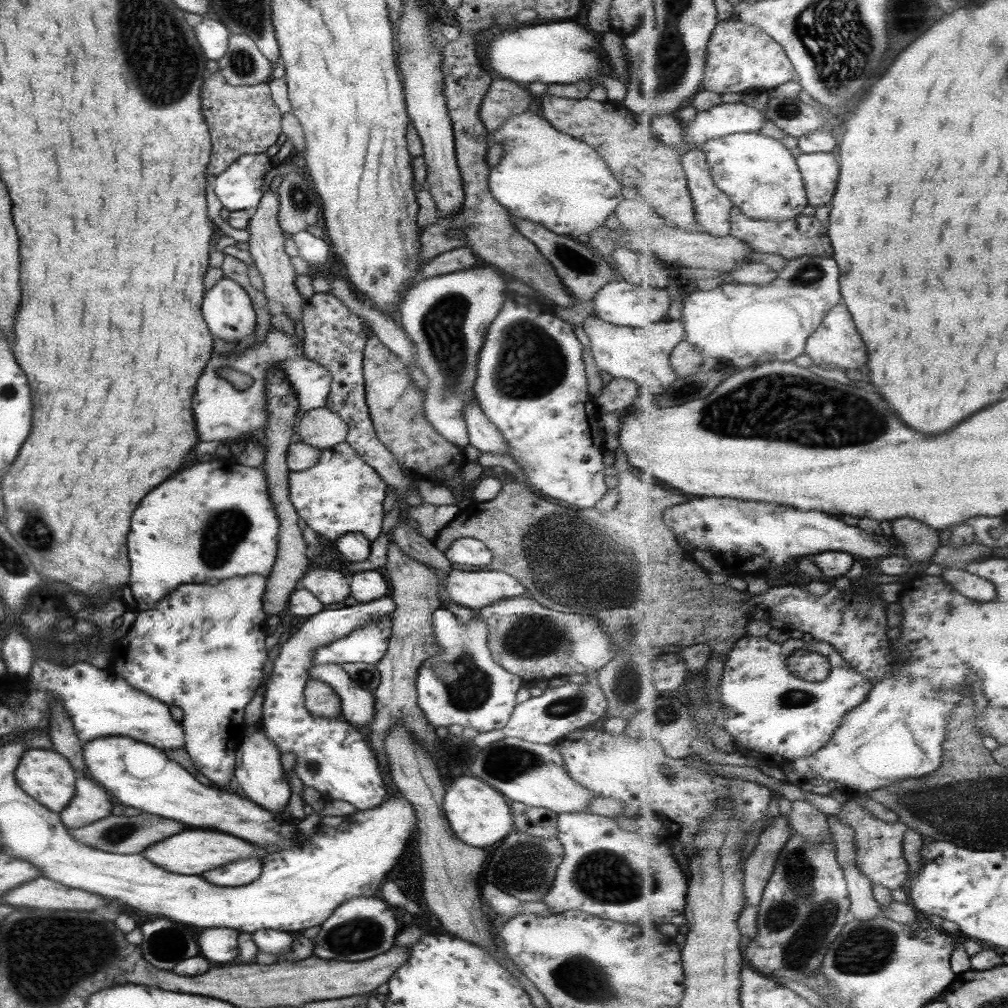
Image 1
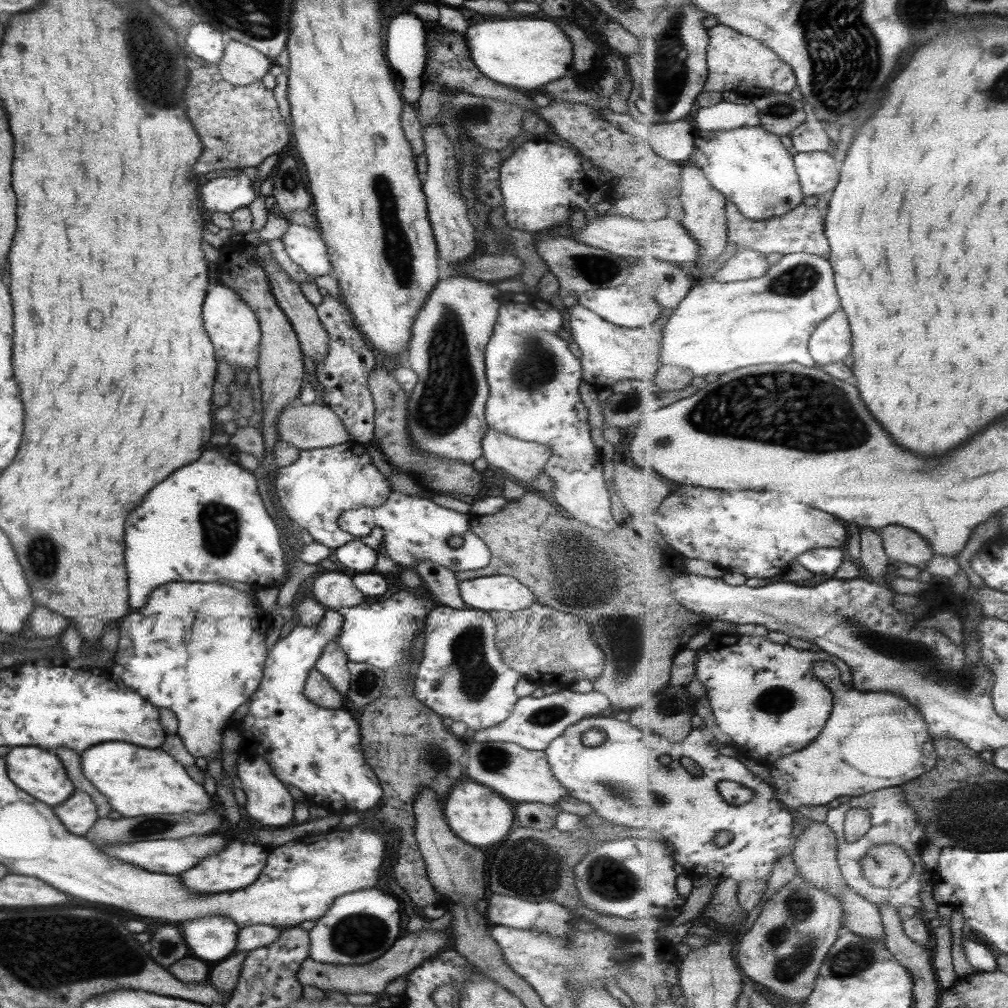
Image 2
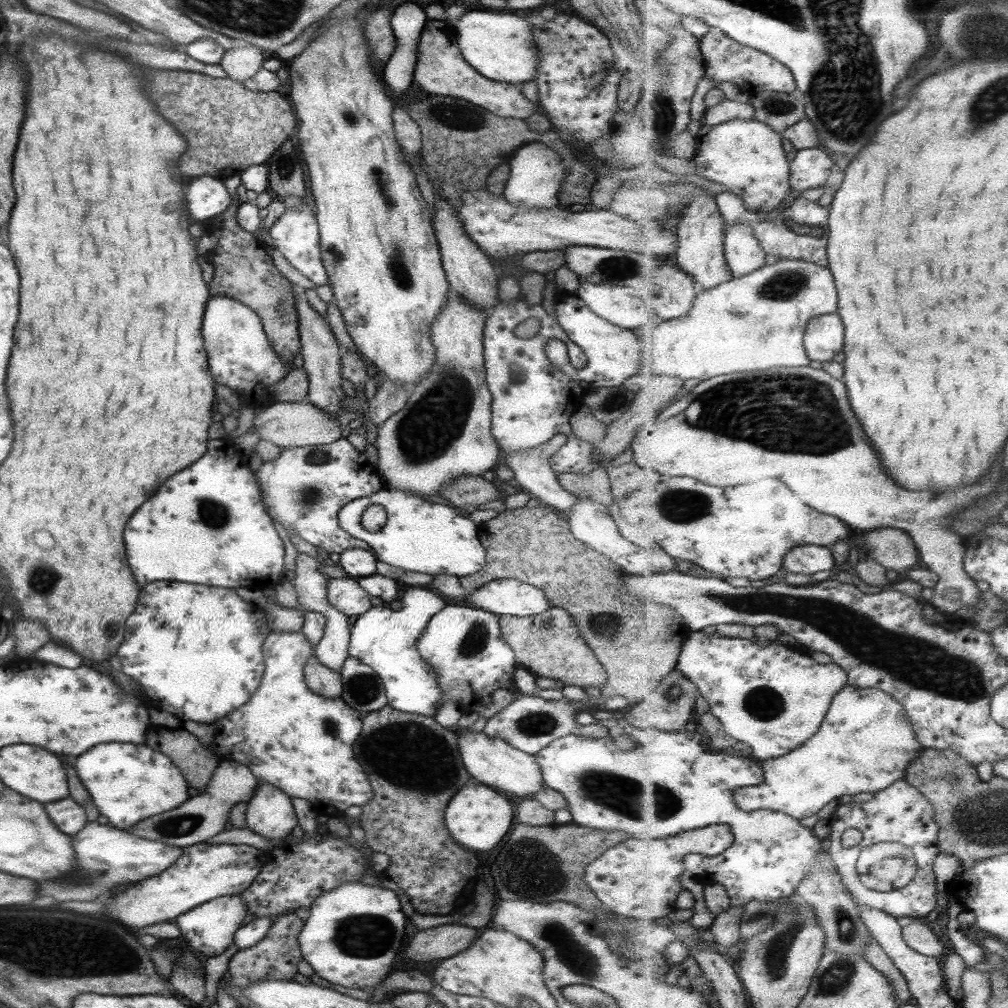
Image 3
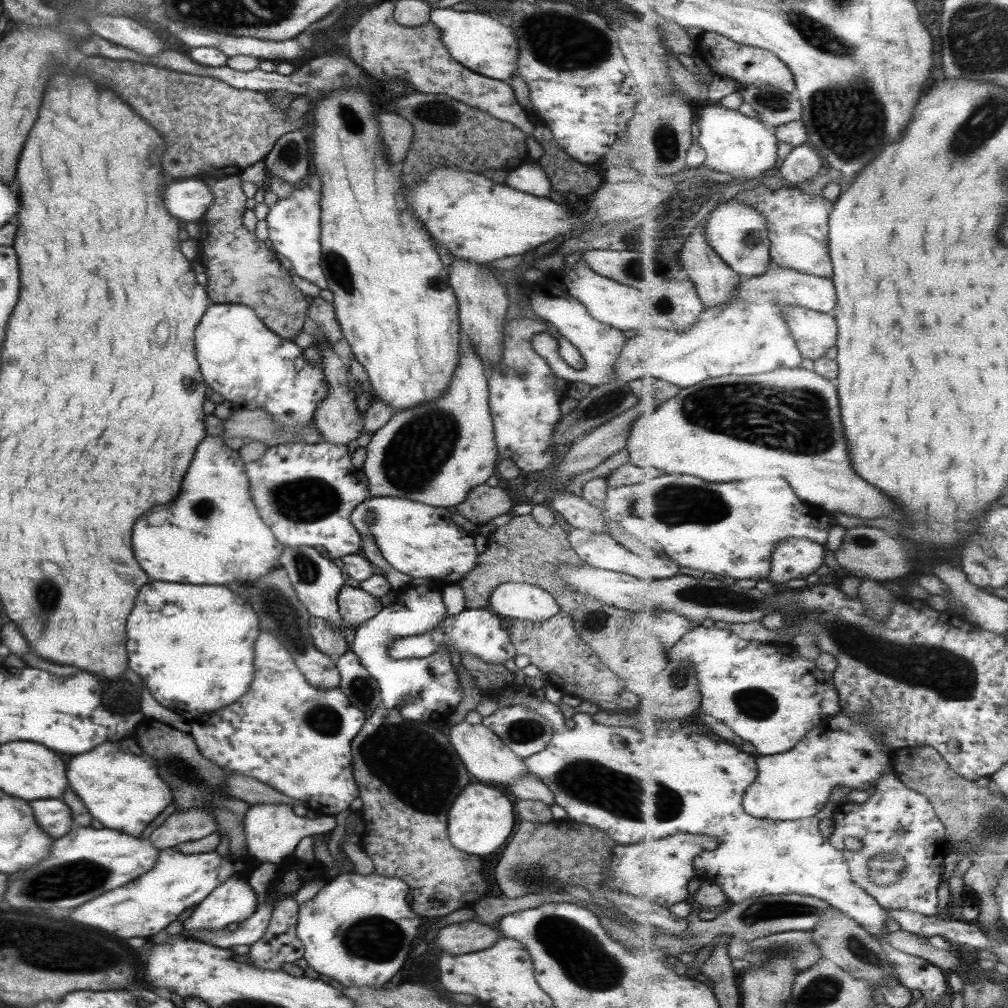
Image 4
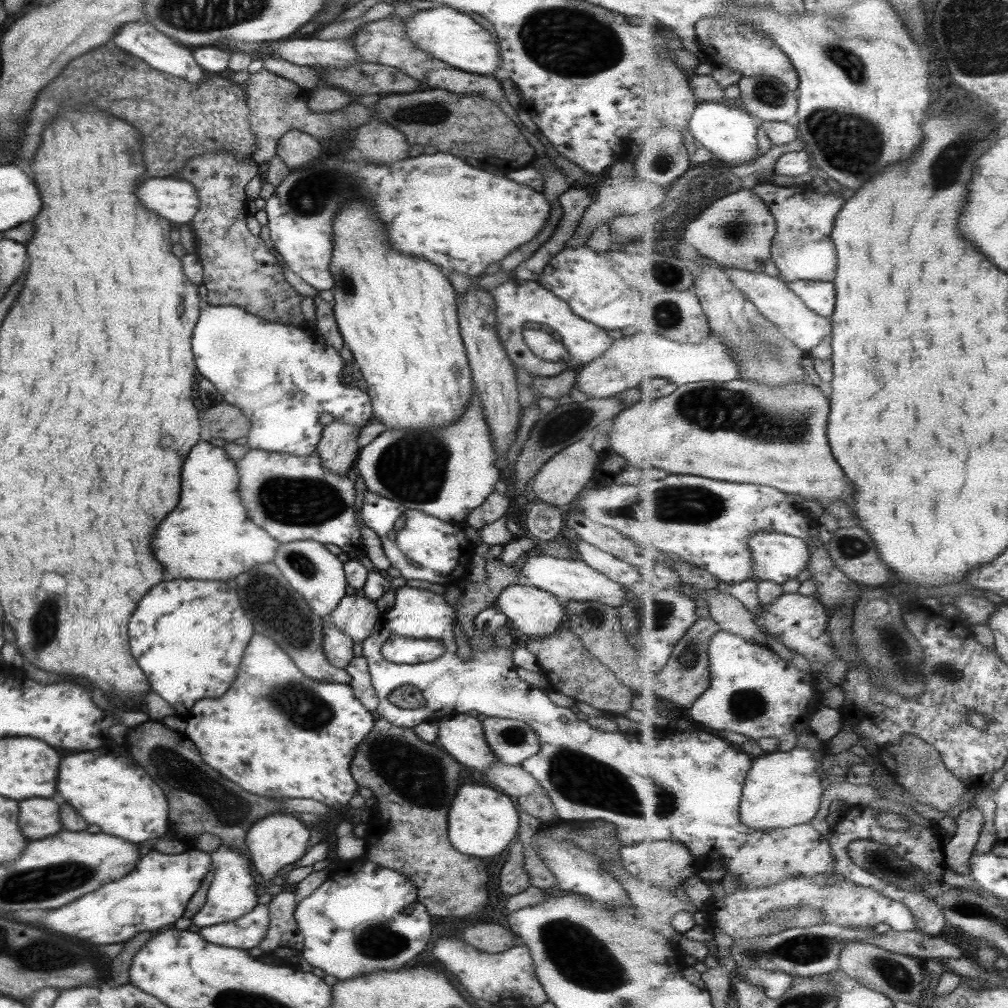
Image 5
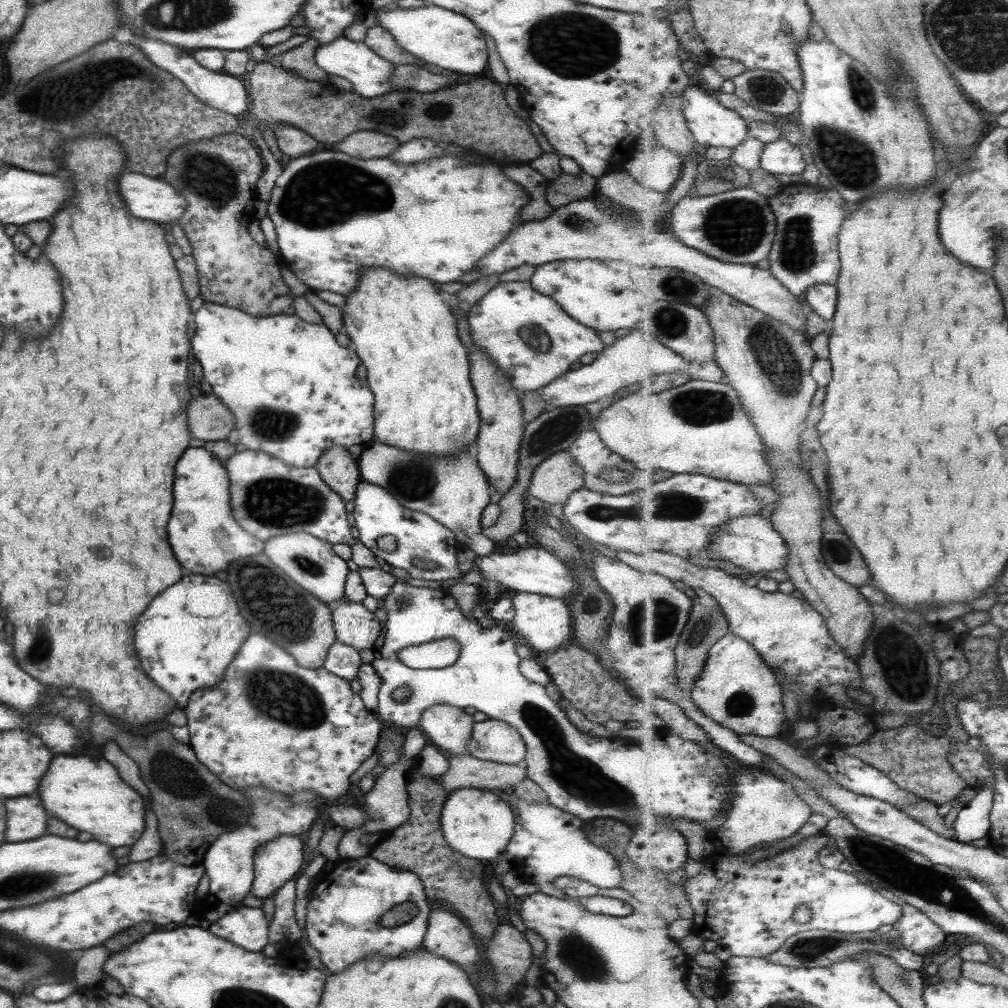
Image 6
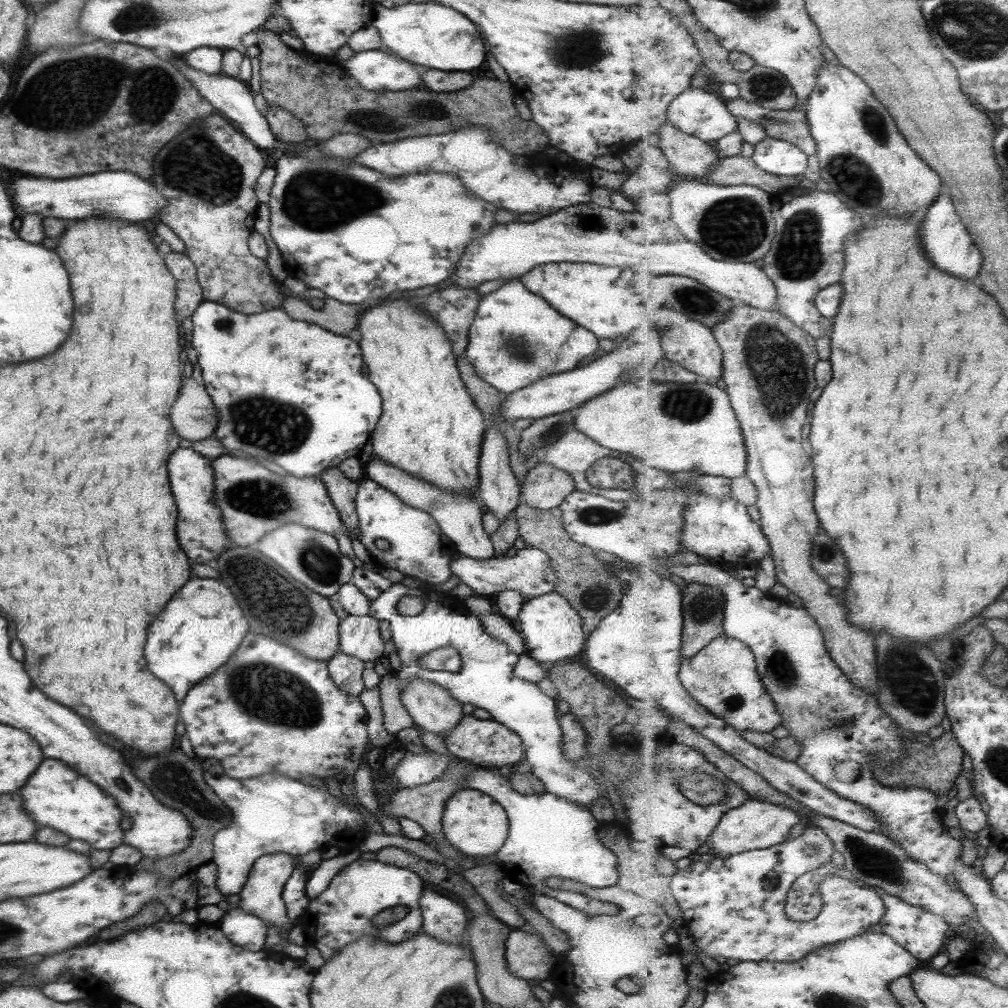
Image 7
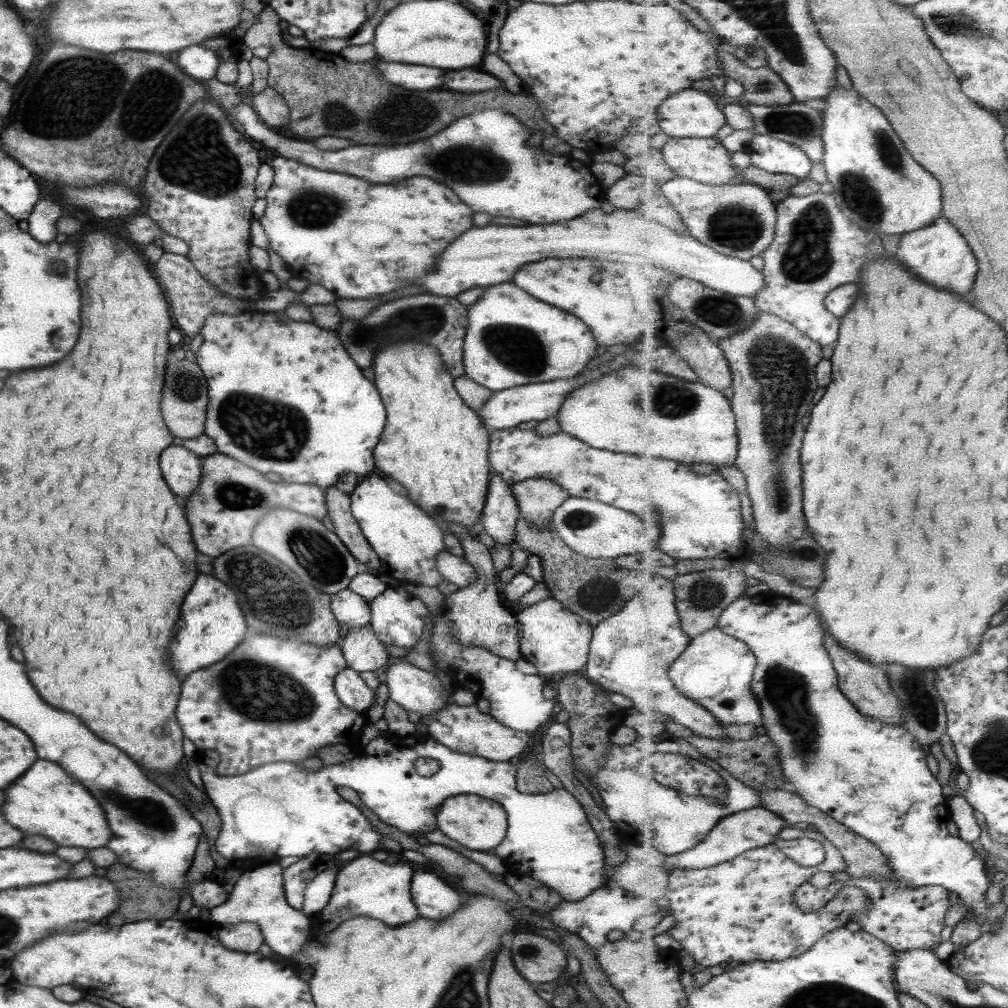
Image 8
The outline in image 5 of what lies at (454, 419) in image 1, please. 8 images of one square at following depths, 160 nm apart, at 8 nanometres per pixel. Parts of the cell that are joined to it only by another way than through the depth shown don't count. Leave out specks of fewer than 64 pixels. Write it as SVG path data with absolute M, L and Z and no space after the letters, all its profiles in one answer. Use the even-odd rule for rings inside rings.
M471 396L465 405L465 414L459 415L457 422L449 424L449 426L443 426L443 428L425 428L425 430L385 430L377 436L370 444L361 448L358 451L357 459L353 462L353 467L357 471L357 474L363 479L366 490L371 494L376 494L381 498L388 498L393 502L398 502L401 506L406 506L409 509L420 510L422 513L434 516L435 518L441 519L443 522L453 524L464 520L465 515L474 509L477 505L480 505L487 495L494 491L494 484L499 479L499 470L495 464L495 453L493 452L493 442L489 438L489 430L485 426L485 420L483 420L483 414L481 414L481 405L478 404L477 398Z

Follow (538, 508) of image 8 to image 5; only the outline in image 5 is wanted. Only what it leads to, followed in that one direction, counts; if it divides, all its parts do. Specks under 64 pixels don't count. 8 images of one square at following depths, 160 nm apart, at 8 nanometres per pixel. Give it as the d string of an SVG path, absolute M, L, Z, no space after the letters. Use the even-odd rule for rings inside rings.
M582 440L571 444L539 467L531 484L534 495L541 502L556 507L573 502L577 494L584 489L584 485L593 478L598 458L600 453L597 454L591 450L590 444L585 444Z

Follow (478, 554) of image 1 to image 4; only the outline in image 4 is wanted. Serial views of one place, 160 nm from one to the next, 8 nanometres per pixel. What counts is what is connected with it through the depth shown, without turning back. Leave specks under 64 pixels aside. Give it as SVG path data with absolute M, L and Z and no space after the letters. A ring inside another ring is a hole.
M381 495L367 497L348 516L359 536L370 534L381 558L391 566L412 578L441 578L441 584L457 584L458 580L473 570L478 553L474 548L473 535L451 521L446 508L437 508L413 502L406 498ZM366 510L373 510L373 524L365 523Z

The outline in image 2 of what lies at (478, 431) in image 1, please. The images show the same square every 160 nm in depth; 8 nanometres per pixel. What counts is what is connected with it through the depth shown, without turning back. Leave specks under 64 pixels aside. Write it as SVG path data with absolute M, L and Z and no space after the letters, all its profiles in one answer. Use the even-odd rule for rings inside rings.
M487 429L481 438L481 456L489 470L501 468L527 488L543 474L543 465L551 451L537 443L509 438L505 433Z

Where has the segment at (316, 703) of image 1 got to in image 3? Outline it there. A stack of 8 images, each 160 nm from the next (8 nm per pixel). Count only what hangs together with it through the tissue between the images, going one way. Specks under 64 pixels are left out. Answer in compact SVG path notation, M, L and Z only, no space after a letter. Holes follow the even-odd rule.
M312 654L304 664L304 681L307 689L323 698L340 698L340 673L325 668Z

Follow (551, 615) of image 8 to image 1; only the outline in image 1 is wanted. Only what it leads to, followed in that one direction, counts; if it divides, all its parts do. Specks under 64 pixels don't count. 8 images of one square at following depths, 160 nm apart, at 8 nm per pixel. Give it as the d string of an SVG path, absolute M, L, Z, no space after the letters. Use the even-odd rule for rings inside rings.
M450 568L440 584L442 597L468 609L482 609L523 592L523 586L512 576L495 570L463 571Z

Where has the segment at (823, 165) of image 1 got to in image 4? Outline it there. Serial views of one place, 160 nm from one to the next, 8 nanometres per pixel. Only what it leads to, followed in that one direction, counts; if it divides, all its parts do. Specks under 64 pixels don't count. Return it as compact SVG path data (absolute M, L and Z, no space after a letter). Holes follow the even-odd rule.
M811 144L793 147L791 154L781 161L779 174L790 186L815 180L823 168L821 159L820 151Z

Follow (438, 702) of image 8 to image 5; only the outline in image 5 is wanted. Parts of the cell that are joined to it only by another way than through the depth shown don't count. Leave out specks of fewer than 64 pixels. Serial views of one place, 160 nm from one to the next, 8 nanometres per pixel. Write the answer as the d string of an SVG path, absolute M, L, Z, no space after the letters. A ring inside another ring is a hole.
M465 713L444 716L437 724L437 742L459 764L480 774L499 761L485 740L482 724L475 717Z

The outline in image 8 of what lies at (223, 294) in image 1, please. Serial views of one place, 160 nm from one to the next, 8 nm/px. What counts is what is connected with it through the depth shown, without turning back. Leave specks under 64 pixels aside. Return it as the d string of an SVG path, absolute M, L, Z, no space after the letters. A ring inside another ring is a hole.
M248 309L236 315L211 313L205 317L198 334L202 343L199 345L195 357L195 364L201 369L206 380L207 406L203 435L213 440L216 452L234 458L243 465L255 469L257 473L275 473L283 482L317 485L323 492L334 485L343 474L353 473L359 478L375 474L374 460L371 458L371 450L377 444L380 432L383 431L386 420L386 412L381 397L375 385L361 376L361 369L346 353L336 329L327 330L315 323L291 320L284 311L257 311Z

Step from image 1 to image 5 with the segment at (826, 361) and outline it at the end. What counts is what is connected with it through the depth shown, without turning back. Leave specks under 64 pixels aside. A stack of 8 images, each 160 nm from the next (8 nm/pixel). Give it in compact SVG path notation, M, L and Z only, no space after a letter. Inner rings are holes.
M722 266L731 277L730 281L749 297L749 300L764 314L777 328L792 340L801 350L810 352L819 346L822 341L832 334L832 319L825 318L816 311L811 310L799 295L791 290L781 276L769 276L763 272L739 270L731 266Z

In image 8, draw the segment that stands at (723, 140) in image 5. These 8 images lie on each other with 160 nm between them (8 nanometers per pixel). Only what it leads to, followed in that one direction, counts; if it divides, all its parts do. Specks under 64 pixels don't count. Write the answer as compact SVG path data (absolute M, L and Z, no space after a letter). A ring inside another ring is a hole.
M681 90L677 94L673 94L663 102L658 109L658 114L661 119L661 128L663 137L677 138L711 138L714 137L725 124L728 124L728 119L725 116L724 109L719 101L715 101L713 96L709 96L707 91Z

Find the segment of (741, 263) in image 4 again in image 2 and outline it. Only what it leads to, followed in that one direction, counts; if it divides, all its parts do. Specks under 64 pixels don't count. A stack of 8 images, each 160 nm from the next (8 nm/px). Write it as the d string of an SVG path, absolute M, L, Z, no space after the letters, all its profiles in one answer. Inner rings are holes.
M735 246L735 250L737 254L725 262L721 269L715 271L714 275L710 277L711 280L717 282L745 281L750 278L761 278L769 272L767 254L752 248Z

